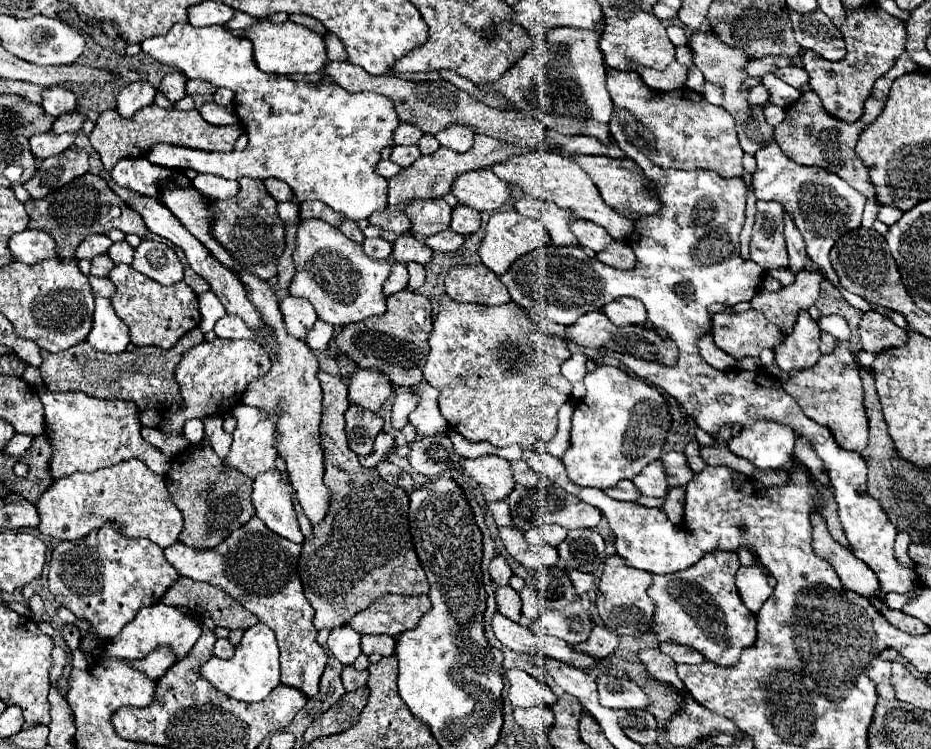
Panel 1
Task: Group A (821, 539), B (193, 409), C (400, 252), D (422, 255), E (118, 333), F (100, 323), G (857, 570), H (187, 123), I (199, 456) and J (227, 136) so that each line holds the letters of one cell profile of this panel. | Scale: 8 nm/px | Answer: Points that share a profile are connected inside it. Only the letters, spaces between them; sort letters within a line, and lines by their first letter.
A G
B
C D
E F
H J
I

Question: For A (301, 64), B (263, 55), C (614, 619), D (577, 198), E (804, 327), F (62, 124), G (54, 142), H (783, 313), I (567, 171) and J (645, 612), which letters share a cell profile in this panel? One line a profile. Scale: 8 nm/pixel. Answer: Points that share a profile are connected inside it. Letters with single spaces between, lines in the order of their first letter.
A B
C J
D I
E
F
G
H

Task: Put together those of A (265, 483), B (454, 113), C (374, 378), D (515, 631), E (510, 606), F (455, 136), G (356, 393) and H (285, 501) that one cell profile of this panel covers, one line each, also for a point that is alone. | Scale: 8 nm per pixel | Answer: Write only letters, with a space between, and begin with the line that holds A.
A H
B
C G
D
E
F

